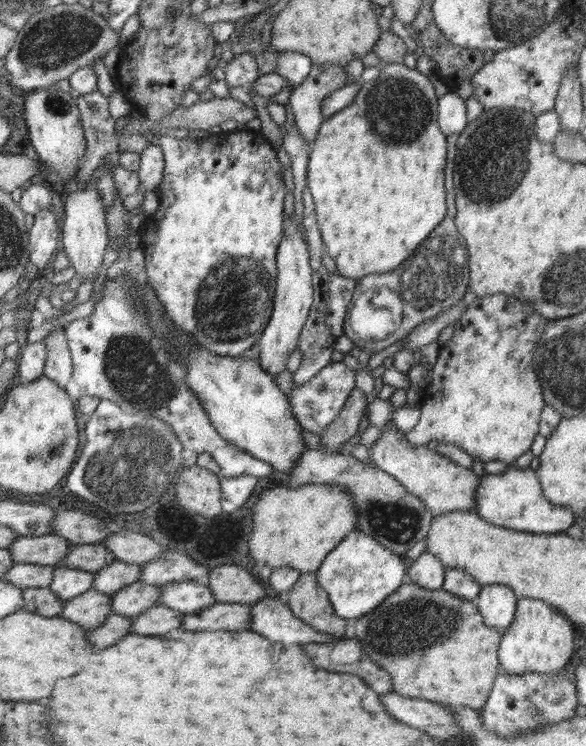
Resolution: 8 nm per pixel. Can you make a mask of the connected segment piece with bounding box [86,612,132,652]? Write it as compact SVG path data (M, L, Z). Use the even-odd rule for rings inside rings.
M110 613L106 620L96 630L86 631L88 642L97 652L118 642L123 636L131 633L132 621L128 617Z

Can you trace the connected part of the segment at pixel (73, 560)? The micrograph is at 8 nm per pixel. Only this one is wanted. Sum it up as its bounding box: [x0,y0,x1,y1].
[61,543,113,573]

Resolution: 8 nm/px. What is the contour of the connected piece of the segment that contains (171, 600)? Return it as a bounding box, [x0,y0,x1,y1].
[159,581,216,615]

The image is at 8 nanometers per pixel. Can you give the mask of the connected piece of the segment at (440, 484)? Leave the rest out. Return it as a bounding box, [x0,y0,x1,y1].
[370,423,481,518]

